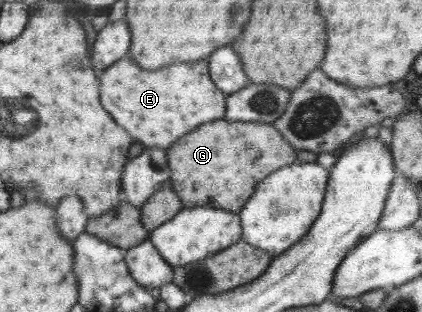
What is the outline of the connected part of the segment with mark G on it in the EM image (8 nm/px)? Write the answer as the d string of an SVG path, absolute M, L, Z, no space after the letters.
M227 119L199 125L199 129L183 135L169 147L170 180L140 207L141 223L151 233L183 208L195 206L215 206L239 213L257 183L275 169L295 163L297 152L273 125Z

